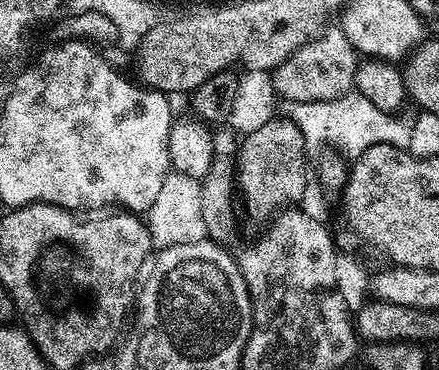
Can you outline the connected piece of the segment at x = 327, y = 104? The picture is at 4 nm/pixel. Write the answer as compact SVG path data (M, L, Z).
M356 90L339 99L325 100L323 103L291 102L288 108L292 123L304 134L307 147L311 150L321 146L333 146L345 152L360 154L371 145L385 144L408 151L411 144L413 125L410 119L405 120L398 115L372 108L371 102Z

